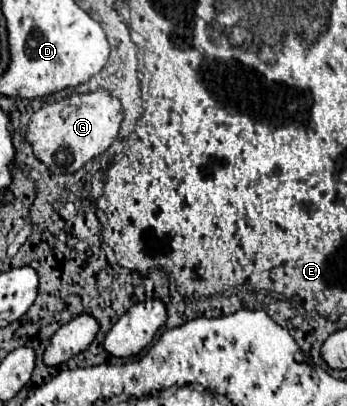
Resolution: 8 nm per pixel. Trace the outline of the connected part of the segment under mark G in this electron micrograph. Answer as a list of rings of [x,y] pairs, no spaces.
[[[107,89],[89,93],[75,93],[61,101],[47,101],[31,115],[27,127],[27,141],[35,155],[51,173],[75,173],[87,161],[101,155],[119,135],[123,121],[121,101],[111,97]]]

